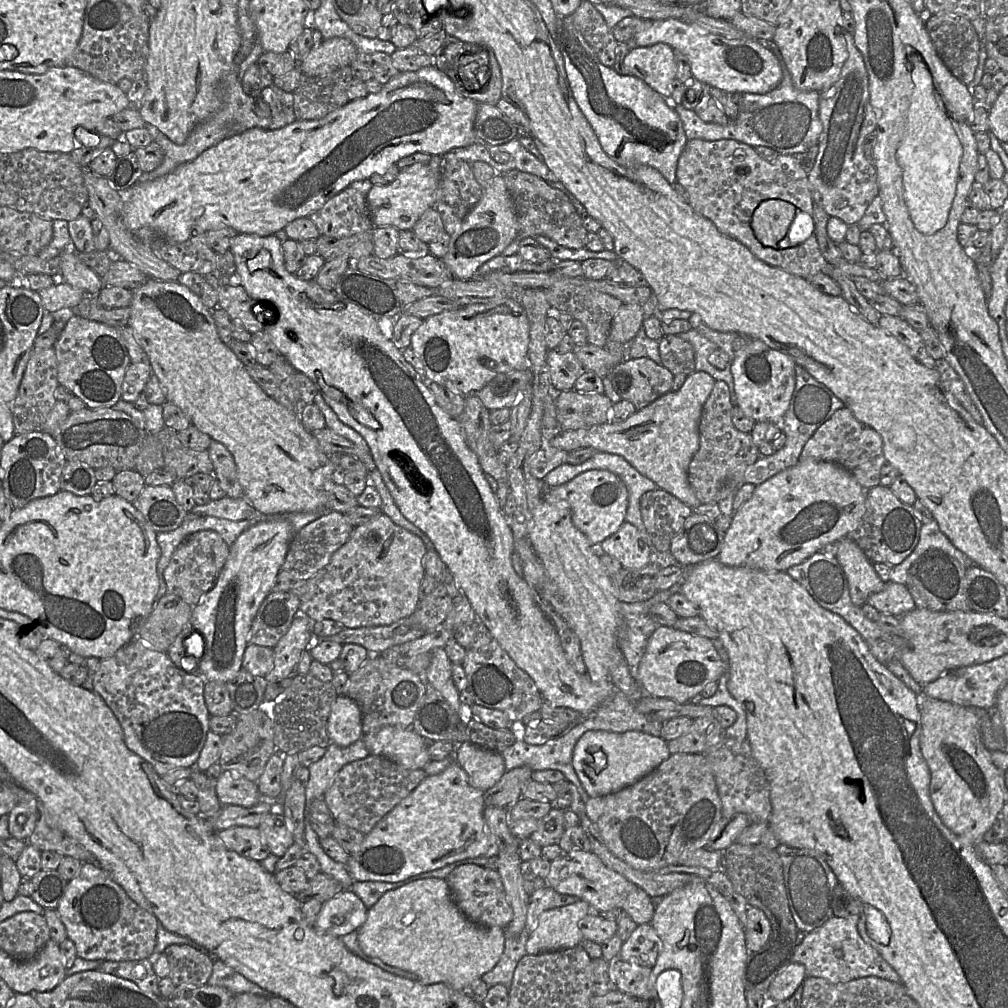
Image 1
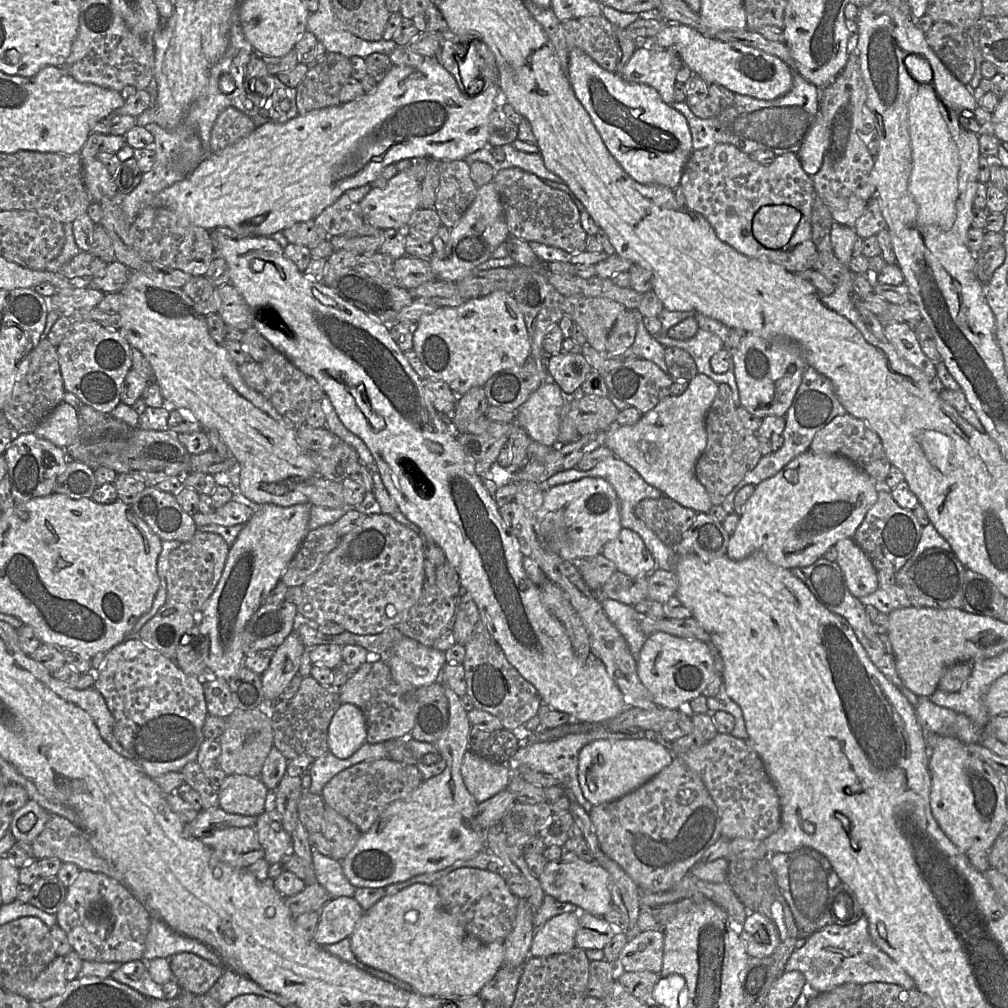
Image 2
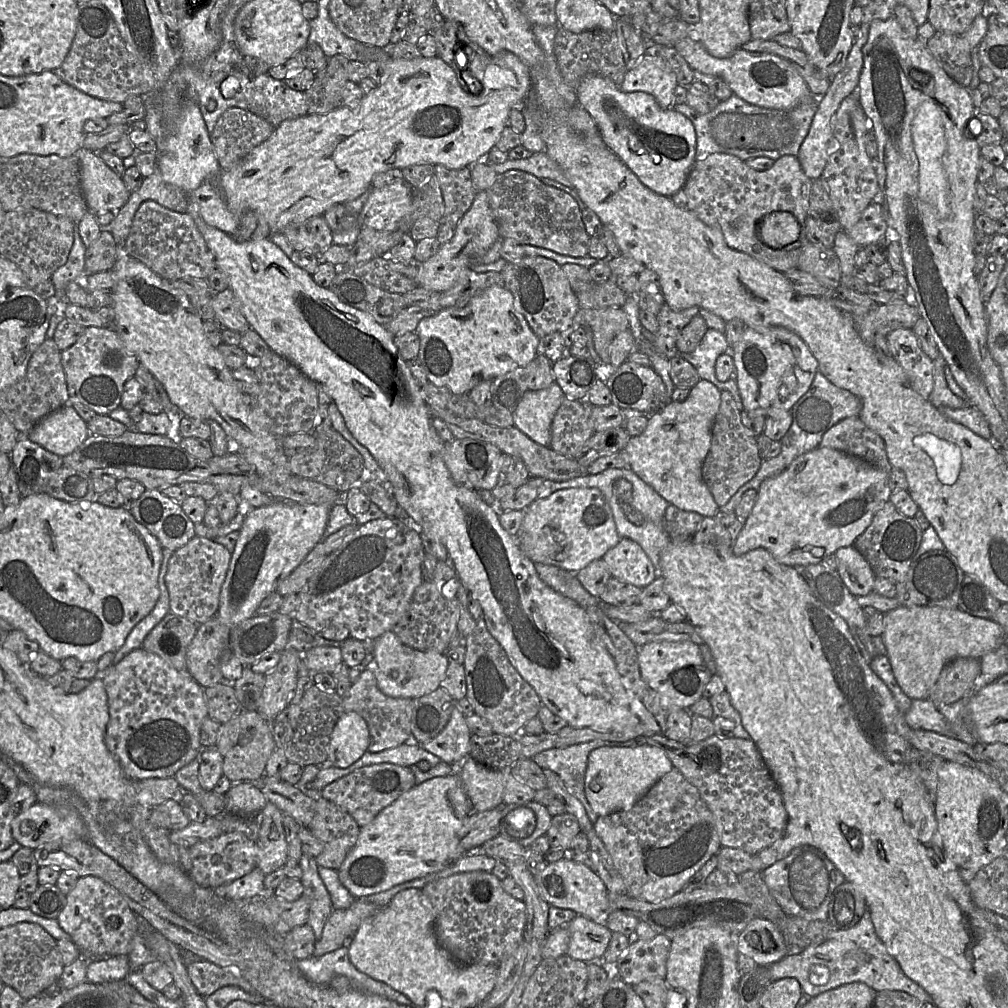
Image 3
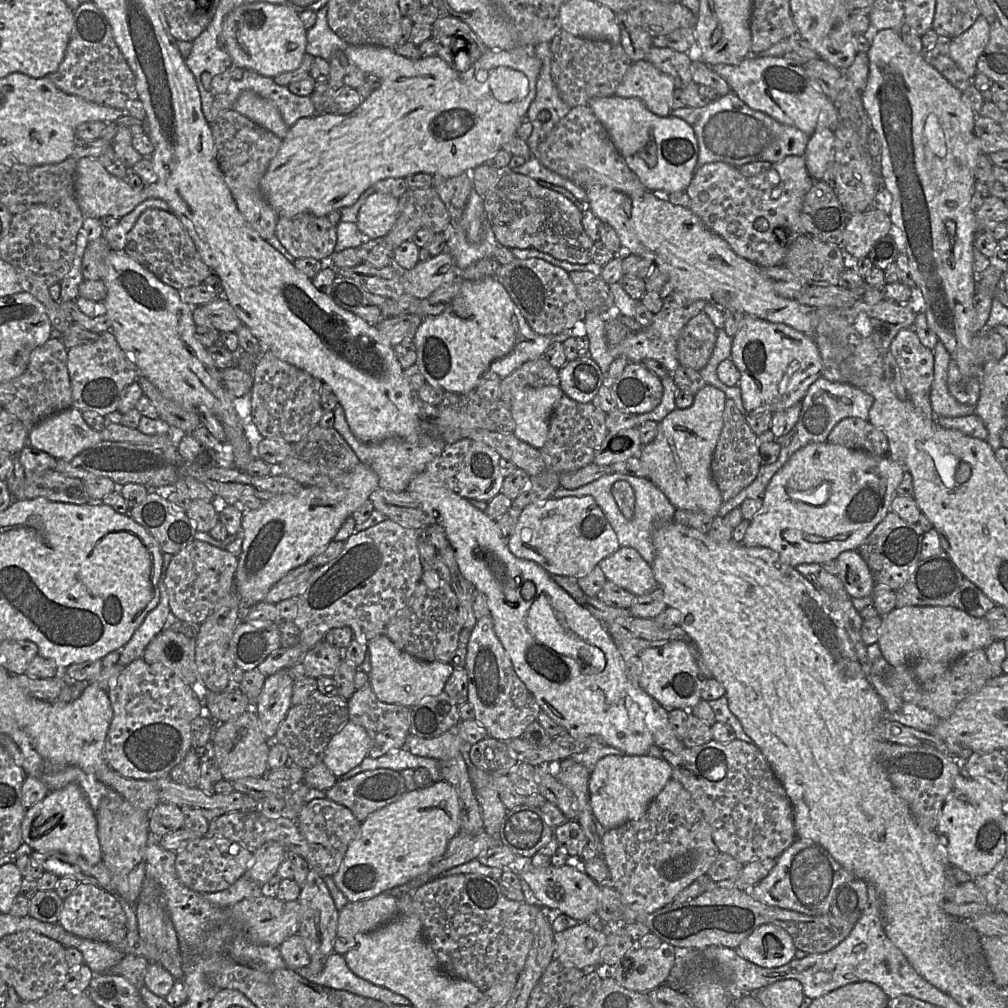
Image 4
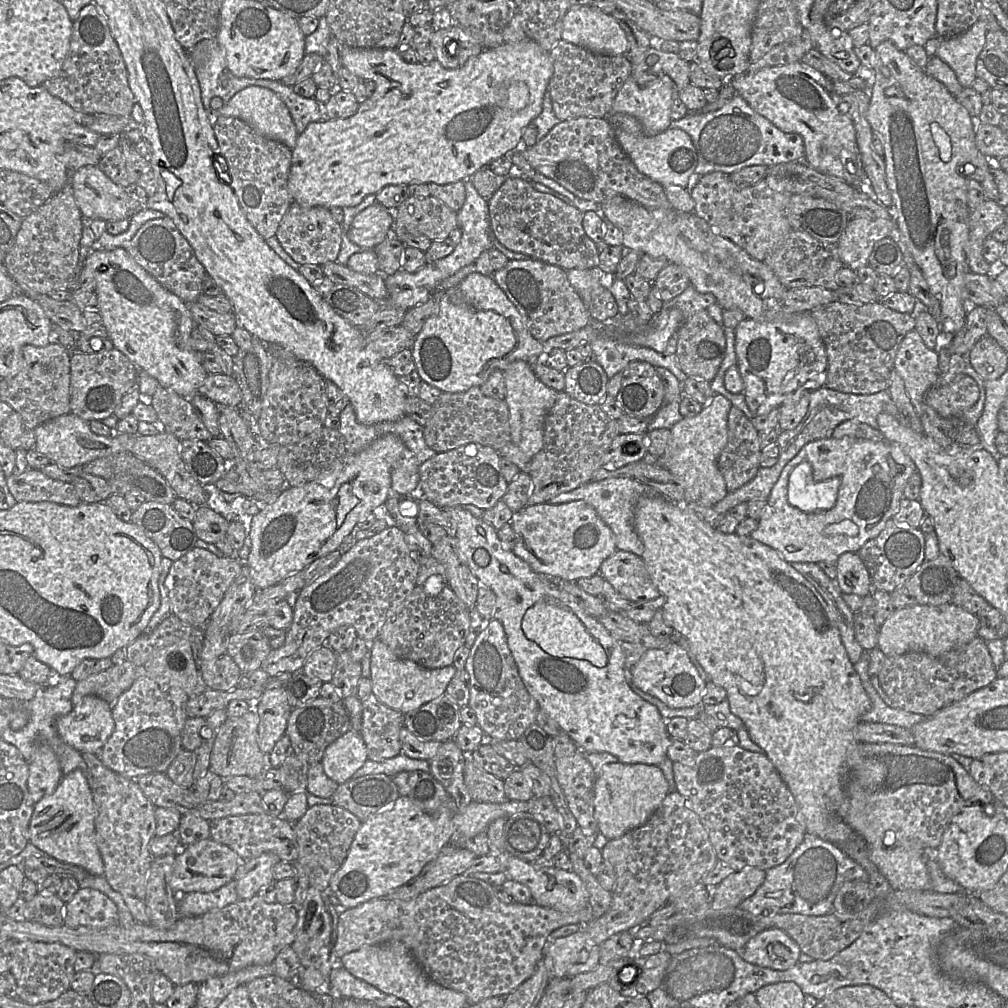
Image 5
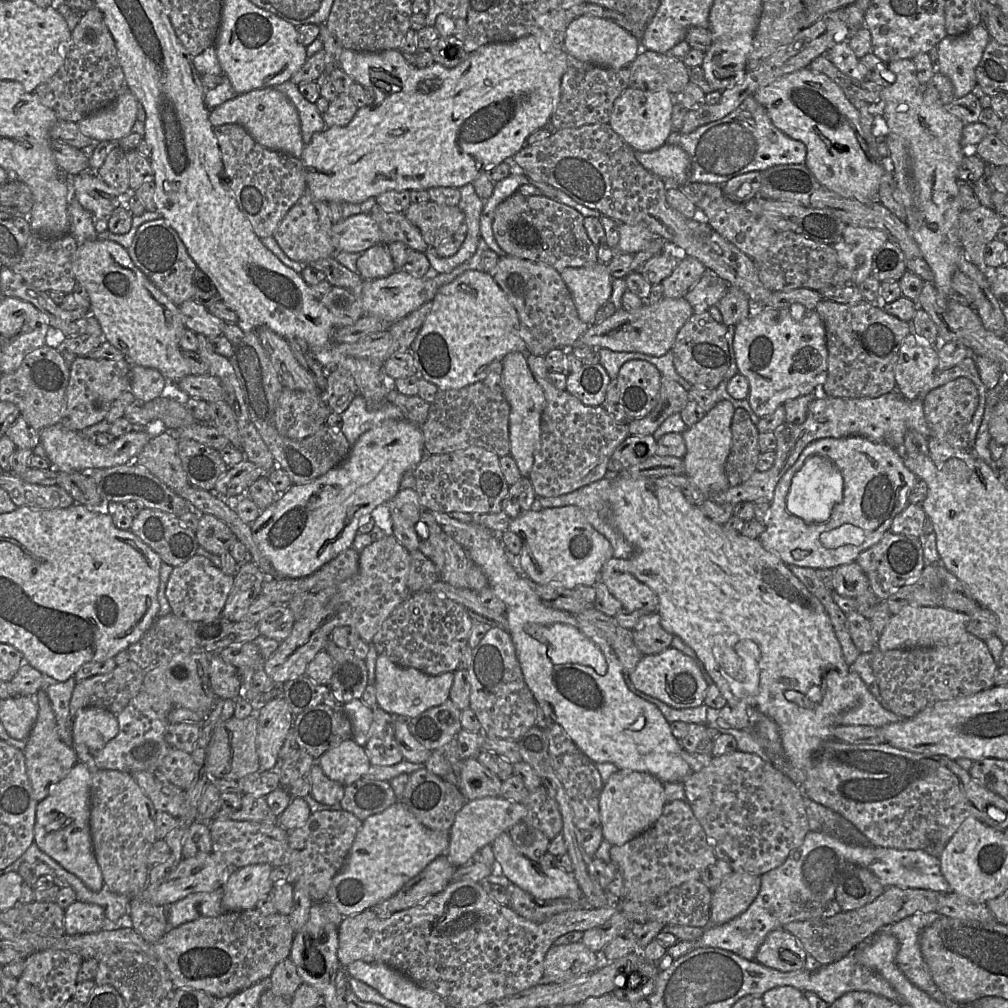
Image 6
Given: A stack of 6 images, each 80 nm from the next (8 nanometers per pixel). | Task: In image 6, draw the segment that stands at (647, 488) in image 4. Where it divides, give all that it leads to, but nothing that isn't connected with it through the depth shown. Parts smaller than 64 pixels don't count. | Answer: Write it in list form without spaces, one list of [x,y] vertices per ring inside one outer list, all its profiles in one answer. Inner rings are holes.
[[[605,477],[558,497],[537,497],[537,506],[540,508],[577,506],[592,527],[610,542],[613,557],[630,559],[634,552],[633,547],[612,524],[609,502],[612,479]]]

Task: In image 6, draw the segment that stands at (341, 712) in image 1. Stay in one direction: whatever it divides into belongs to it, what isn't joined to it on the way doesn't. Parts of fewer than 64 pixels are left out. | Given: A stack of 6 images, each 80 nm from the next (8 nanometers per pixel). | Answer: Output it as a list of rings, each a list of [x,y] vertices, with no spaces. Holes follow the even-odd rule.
[[[353,739],[329,749],[317,762],[329,779],[343,786],[363,778],[371,766],[365,747],[358,745]]]

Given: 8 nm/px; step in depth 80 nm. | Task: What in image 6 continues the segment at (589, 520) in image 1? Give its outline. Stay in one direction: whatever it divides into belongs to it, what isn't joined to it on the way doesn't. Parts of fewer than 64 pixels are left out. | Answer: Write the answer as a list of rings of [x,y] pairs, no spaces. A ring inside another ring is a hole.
[[[574,505],[555,508],[536,506],[512,519],[508,529],[522,540],[518,556],[521,573],[539,584],[566,589],[575,589],[578,585],[594,586],[600,580],[603,565],[613,557],[610,542],[592,527]]]

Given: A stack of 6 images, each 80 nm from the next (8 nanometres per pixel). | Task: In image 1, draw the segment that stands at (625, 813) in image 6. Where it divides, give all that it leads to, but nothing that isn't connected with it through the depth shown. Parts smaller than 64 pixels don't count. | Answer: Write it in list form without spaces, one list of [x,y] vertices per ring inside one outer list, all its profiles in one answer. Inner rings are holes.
[[[604,730],[585,732],[573,749],[573,767],[589,797],[618,792],[645,777],[669,758],[667,742],[660,736],[640,731],[615,733]]]

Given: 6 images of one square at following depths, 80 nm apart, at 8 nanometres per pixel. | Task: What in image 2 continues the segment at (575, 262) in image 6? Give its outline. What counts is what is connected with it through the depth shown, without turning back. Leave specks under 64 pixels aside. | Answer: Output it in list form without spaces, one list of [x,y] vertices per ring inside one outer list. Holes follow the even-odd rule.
[[[520,168],[498,171],[493,182],[500,195],[511,236],[554,246],[572,254],[586,250],[588,234],[582,227],[580,211],[565,191],[550,187],[535,174]]]

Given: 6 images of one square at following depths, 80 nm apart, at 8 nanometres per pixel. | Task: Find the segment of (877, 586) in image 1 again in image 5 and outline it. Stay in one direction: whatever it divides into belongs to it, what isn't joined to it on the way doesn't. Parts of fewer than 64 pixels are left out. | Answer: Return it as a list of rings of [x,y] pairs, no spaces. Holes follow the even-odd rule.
[[[845,552],[836,561],[837,577],[834,580],[842,593],[861,597],[872,591],[870,574],[856,552]]]

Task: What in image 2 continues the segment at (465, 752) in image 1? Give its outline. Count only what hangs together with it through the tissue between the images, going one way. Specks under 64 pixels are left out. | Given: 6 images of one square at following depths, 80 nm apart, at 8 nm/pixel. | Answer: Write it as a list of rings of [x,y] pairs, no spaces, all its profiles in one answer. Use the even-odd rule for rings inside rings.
[[[468,750],[461,764],[464,784],[477,803],[508,787],[512,772],[507,764],[487,760]]]

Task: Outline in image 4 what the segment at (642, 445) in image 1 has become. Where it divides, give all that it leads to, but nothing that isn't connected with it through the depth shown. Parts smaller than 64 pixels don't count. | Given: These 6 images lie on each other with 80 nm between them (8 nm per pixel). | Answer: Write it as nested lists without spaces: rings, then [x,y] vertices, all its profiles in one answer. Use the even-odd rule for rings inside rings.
[[[707,384],[694,396],[691,407],[677,408],[659,422],[654,441],[642,447],[639,459],[649,471],[649,480],[676,509],[715,517],[724,503],[711,475],[711,462],[723,428],[726,400],[724,392]]]

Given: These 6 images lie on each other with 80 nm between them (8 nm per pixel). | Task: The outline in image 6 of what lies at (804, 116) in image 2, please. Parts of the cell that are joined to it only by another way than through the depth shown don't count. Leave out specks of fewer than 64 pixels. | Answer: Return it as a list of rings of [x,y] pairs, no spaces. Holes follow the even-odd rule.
[[[753,96],[745,99],[739,107],[722,119],[698,127],[689,134],[682,134],[673,130],[667,143],[682,147],[691,160],[691,173],[686,183],[705,183],[724,185],[730,179],[752,171],[764,171],[777,165],[805,164],[806,146],[776,128],[764,106],[758,103]]]

